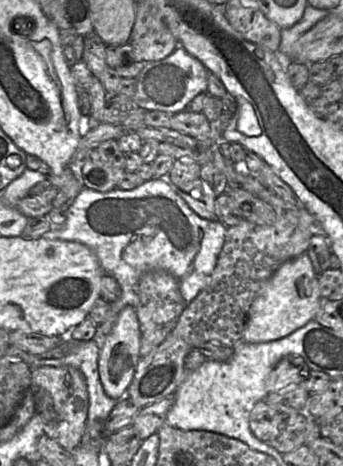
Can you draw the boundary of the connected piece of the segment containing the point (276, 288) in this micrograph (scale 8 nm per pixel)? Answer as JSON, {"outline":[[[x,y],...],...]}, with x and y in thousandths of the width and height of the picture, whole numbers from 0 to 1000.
{"outline":[[[895,543],[834,560],[802,579],[738,644],[706,730],[767,736],[848,717],[918,682],[933,642],[930,592],[918,586]]]}

